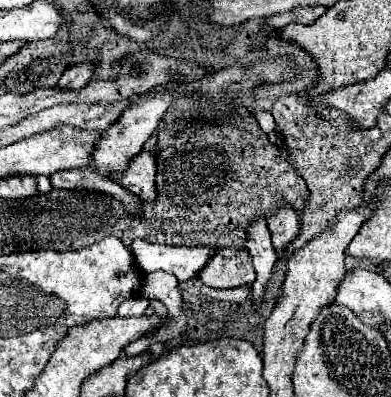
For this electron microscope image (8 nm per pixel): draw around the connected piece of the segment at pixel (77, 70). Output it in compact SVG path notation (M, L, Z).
M80 64L80 66L70 66L62 78L58 80L56 86L62 86L62 90L82 90L90 76L94 72L94 66L92 64Z

